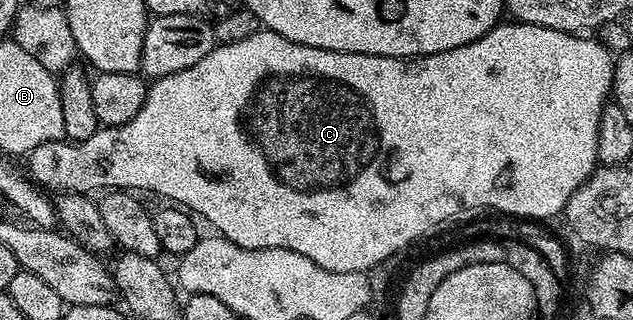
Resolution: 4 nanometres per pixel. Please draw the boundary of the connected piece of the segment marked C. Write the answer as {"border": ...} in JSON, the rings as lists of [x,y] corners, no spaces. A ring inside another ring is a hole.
{"border":[[[517,21],[506,22],[499,22],[498,26],[484,33],[484,37],[468,45],[431,55],[416,55],[412,59],[316,49],[312,45],[288,41],[288,37],[280,37],[280,33],[275,31],[259,29],[252,33],[252,37],[244,37],[244,41],[217,44],[208,57],[200,57],[196,65],[180,69],[180,73],[153,80],[147,86],[140,113],[136,113],[132,121],[119,127],[99,126],[92,137],[77,145],[63,142],[57,148],[59,151],[54,163],[58,166],[59,177],[66,179],[71,192],[95,193],[103,189],[129,189],[134,193],[155,191],[166,198],[163,200],[181,205],[195,216],[203,215],[217,234],[238,247],[287,247],[300,253],[304,259],[311,259],[316,265],[336,273],[367,272],[386,258],[397,256],[409,243],[428,234],[437,223],[446,223],[453,215],[470,211],[473,207],[490,207],[486,209],[511,217],[547,221],[553,215],[561,216],[565,212],[568,197],[572,197],[578,186],[599,166],[596,145],[600,113],[614,86],[616,59],[613,54],[610,56],[604,44],[590,39],[594,37]]]}

